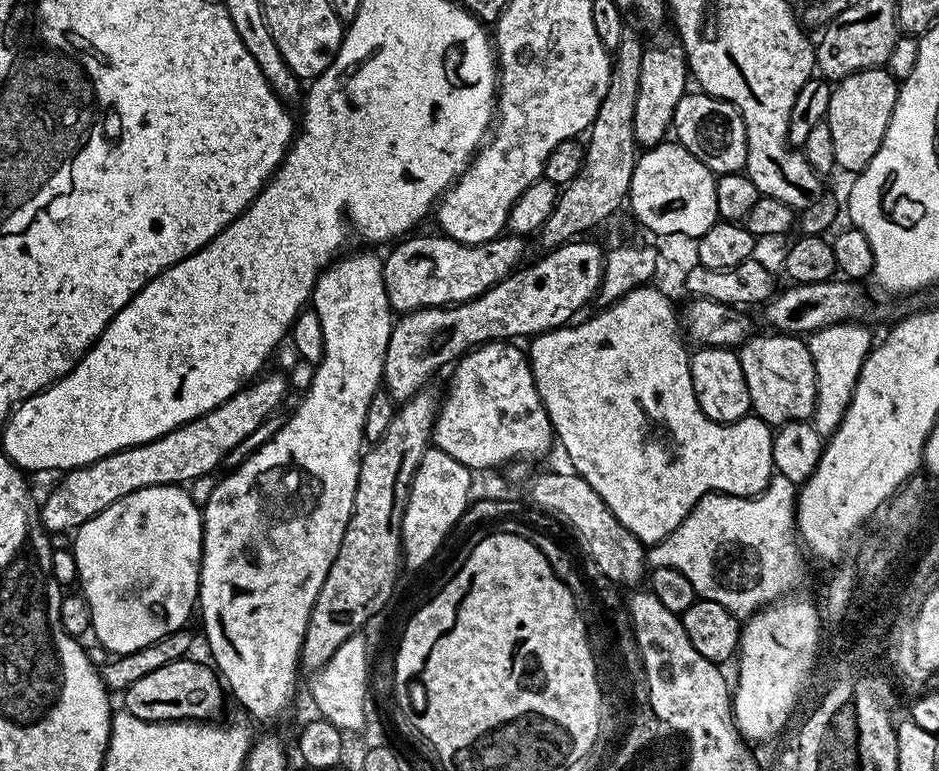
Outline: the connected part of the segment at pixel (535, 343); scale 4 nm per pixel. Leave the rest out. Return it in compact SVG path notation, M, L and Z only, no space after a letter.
M653 286L636 288L633 292L627 292L622 299L615 304L609 304L597 316L592 316L589 320L584 320L580 325L576 322L569 323L563 328L554 328L551 332L542 332L539 336L531 337L527 345L526 355L528 365L532 367L532 377L536 383L536 389L540 395L540 400L544 404L544 409L548 412L548 417L552 423L552 430L558 444L564 447L564 452L568 455L571 471L576 472L610 506L614 518L634 534L640 543L645 546L657 544L662 538L666 538L672 531L680 525L682 518L690 514L690 510L696 503L710 492L725 492L727 496L757 496L759 492L764 492L766 486L774 475L774 465L772 463L772 437L773 429L765 420L758 419L755 414L744 417L742 423L719 424L706 414L702 414L702 406L698 406L698 398L694 398L694 386L690 378L689 349L684 349L685 337L682 335L682 324L676 321L676 304L671 299L662 295Z

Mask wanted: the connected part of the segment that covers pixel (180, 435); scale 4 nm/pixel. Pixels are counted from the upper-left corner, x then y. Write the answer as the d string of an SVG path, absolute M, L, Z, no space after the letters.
M270 372L251 381L214 410L186 422L180 428L162 434L162 438L154 438L150 442L139 444L133 448L123 448L121 452L110 454L93 464L65 471L61 475L64 477L57 482L56 489L39 505L40 522L44 525L45 532L55 534L55 532L69 531L68 533L71 533L82 527L90 518L94 518L94 514L106 510L106 506L118 502L118 498L126 498L126 494L130 494L134 490L142 490L146 486L183 485L185 482L213 475L220 460L226 459L247 436L254 435L263 426L264 419L283 402L284 395L290 392L289 377L285 373L283 376L280 372Z

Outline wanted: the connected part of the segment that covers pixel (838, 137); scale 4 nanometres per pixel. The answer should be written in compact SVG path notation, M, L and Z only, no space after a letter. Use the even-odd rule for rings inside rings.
M887 67L858 70L846 78L835 81L830 94L828 119L830 135L834 138L834 158L836 168L859 174L878 154L882 146L882 138L890 126L890 118L894 114L898 80Z

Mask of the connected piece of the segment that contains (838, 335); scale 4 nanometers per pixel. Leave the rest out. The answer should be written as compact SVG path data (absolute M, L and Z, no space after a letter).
M860 322L835 324L829 328L811 333L806 343L814 358L814 374L816 375L816 405L810 423L818 430L821 438L832 436L836 427L848 409L850 398L854 394L854 386L858 382L858 374L862 370L864 360L874 347L874 339Z

